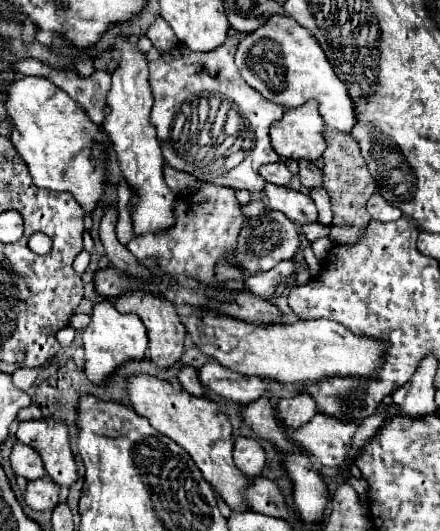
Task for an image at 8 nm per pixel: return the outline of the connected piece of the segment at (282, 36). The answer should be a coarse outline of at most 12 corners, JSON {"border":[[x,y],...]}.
{"border":[[270,16],[236,50],[242,78],[274,104],[314,98],[352,130],[346,86],[318,40]]}

